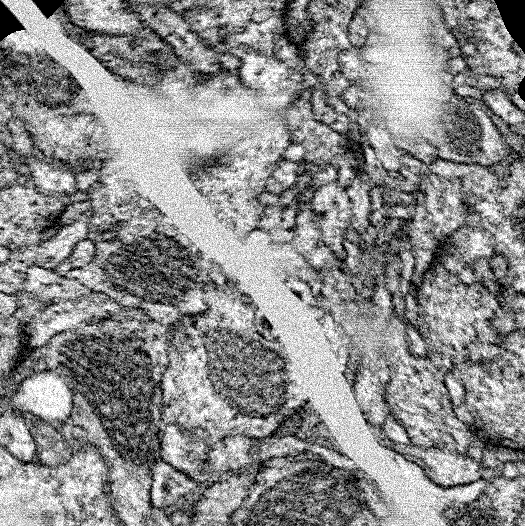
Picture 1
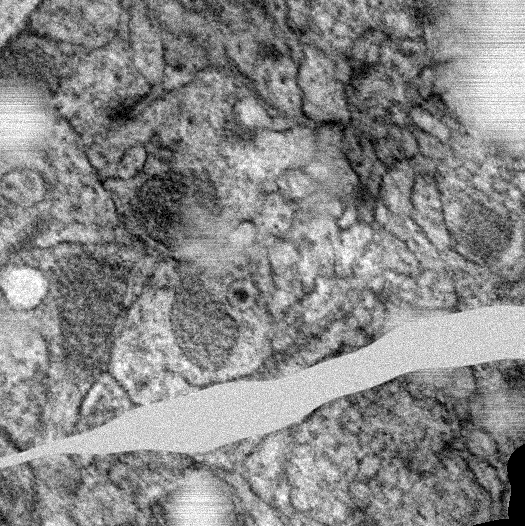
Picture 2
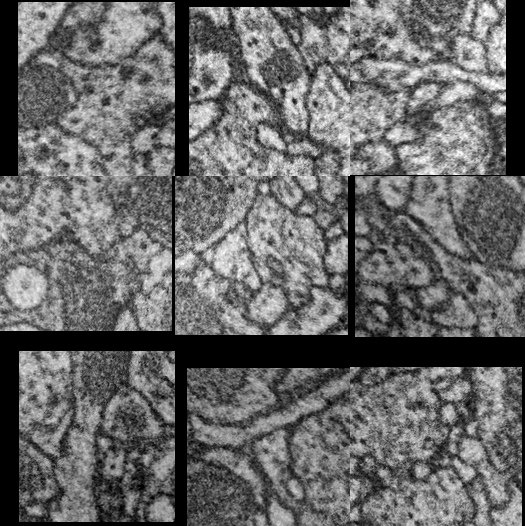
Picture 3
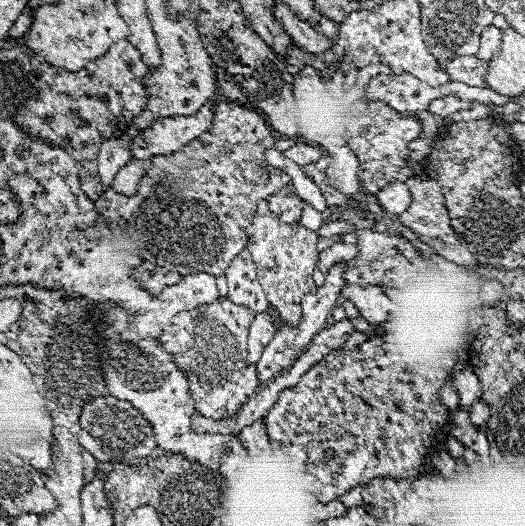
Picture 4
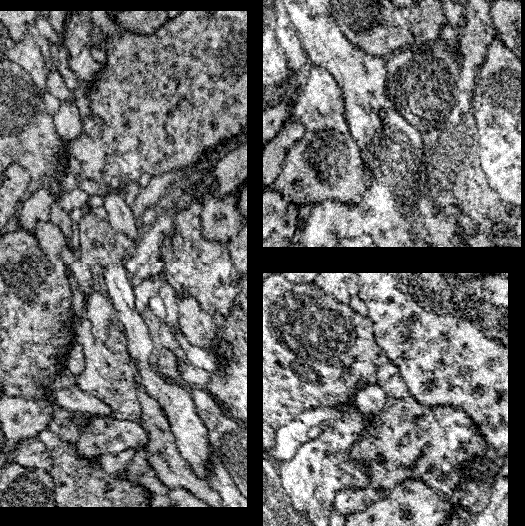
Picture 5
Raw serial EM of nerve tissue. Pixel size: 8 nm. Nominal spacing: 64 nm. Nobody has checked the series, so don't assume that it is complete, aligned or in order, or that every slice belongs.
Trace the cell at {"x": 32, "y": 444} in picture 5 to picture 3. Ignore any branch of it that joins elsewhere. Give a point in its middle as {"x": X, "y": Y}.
{"x": 470, "y": 53}

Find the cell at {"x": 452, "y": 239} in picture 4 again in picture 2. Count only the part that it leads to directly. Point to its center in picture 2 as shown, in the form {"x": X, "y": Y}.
{"x": 427, "y": 212}

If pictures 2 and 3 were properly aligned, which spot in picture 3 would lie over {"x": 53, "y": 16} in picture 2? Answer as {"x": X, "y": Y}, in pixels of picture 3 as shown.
{"x": 76, "y": 30}

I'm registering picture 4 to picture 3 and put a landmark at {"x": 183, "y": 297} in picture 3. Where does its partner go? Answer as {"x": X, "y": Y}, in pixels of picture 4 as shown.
{"x": 207, "y": 318}

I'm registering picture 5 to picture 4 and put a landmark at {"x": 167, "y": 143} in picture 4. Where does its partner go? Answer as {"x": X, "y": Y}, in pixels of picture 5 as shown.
{"x": 319, "y": 416}

